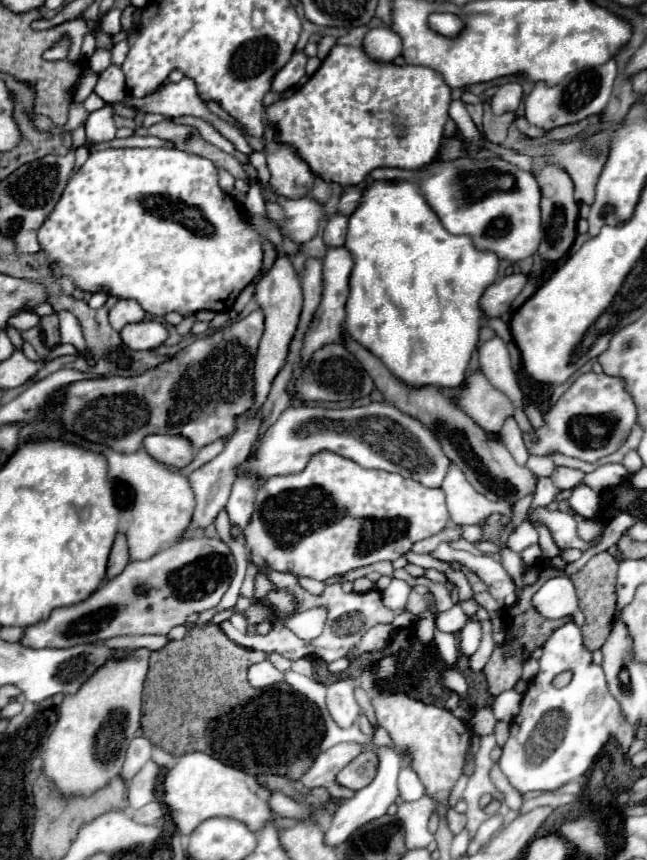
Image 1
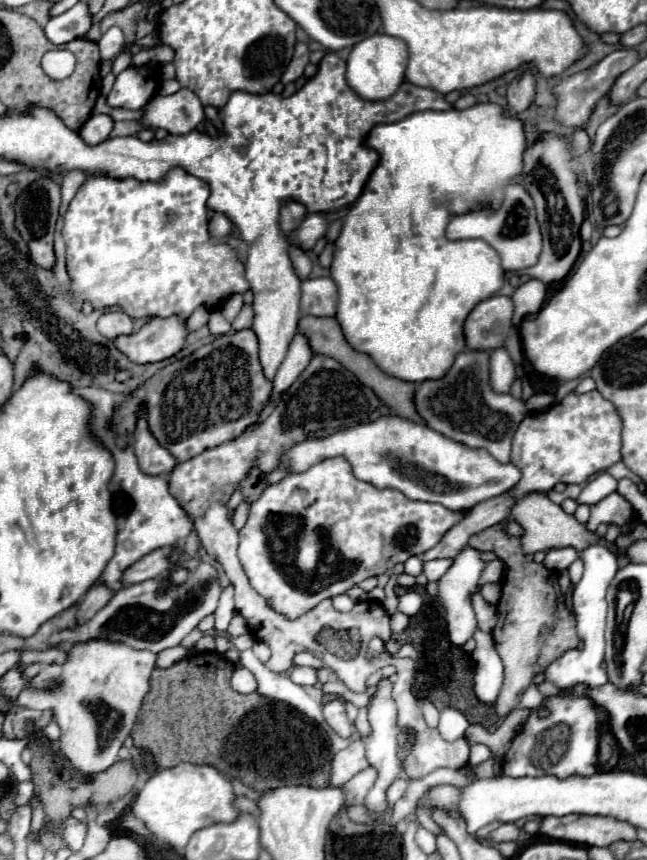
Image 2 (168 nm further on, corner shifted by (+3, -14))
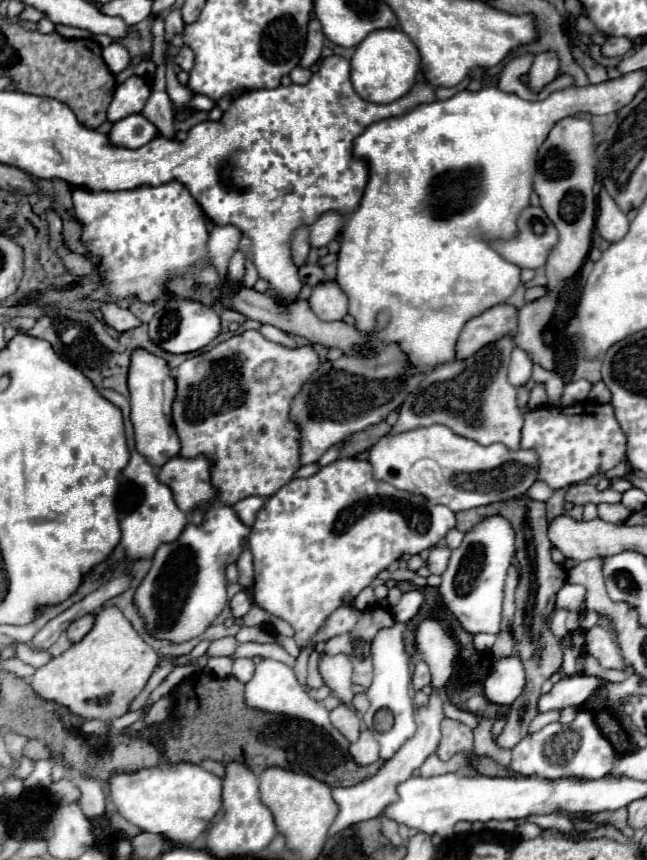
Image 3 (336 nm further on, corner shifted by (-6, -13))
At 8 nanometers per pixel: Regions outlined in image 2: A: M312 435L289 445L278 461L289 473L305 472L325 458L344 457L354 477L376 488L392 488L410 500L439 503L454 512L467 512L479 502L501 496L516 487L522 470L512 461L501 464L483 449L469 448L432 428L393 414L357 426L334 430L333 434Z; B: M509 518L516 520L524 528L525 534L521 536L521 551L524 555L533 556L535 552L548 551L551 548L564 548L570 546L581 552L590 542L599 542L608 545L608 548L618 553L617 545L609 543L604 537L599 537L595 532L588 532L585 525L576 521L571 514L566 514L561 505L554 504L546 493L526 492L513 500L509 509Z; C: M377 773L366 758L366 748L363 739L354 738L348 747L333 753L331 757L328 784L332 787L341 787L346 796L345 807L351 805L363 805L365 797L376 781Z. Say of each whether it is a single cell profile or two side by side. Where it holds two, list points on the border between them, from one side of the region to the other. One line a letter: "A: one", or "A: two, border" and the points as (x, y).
A: one
B: one
C: two, border (369, 767), (358, 771), (341, 787)

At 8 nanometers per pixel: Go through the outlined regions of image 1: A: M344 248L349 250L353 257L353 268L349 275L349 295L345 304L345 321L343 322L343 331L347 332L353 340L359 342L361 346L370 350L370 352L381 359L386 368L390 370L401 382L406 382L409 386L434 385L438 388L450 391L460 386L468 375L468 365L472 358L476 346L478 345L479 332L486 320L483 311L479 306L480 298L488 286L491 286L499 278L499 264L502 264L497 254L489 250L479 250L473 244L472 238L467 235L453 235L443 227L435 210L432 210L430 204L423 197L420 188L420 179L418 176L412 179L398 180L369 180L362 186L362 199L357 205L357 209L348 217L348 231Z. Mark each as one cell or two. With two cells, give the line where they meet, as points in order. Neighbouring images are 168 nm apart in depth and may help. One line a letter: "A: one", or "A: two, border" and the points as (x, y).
A: one

